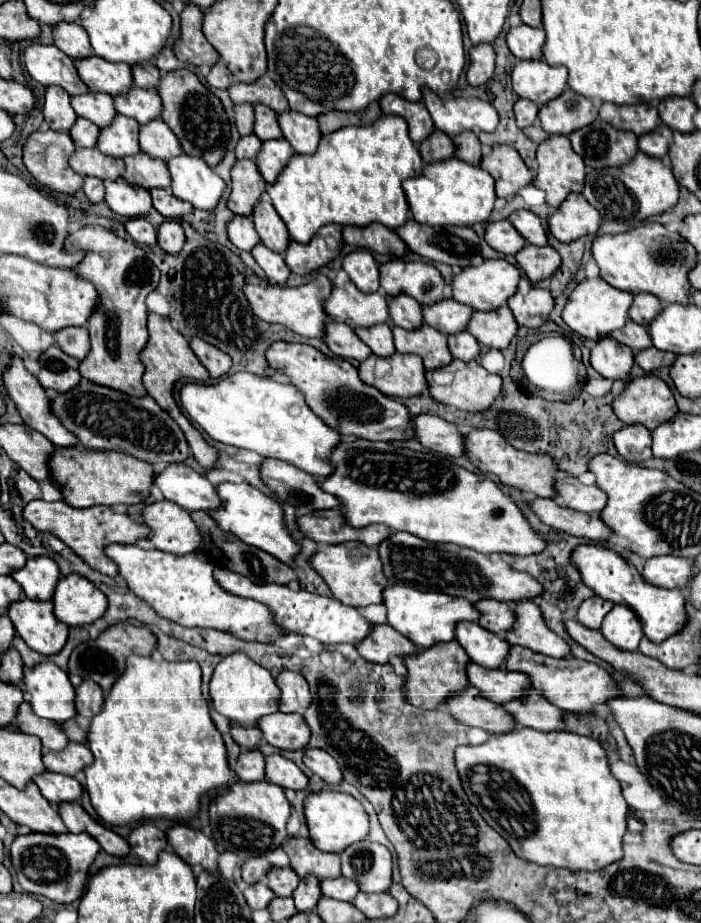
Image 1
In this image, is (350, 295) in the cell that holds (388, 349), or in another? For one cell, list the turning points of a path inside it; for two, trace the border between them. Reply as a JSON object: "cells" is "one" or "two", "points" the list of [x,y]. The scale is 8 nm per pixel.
{"cells":"two","points":[[355,330],[361,327],[373,327],[373,325],[380,324],[391,325]]}

